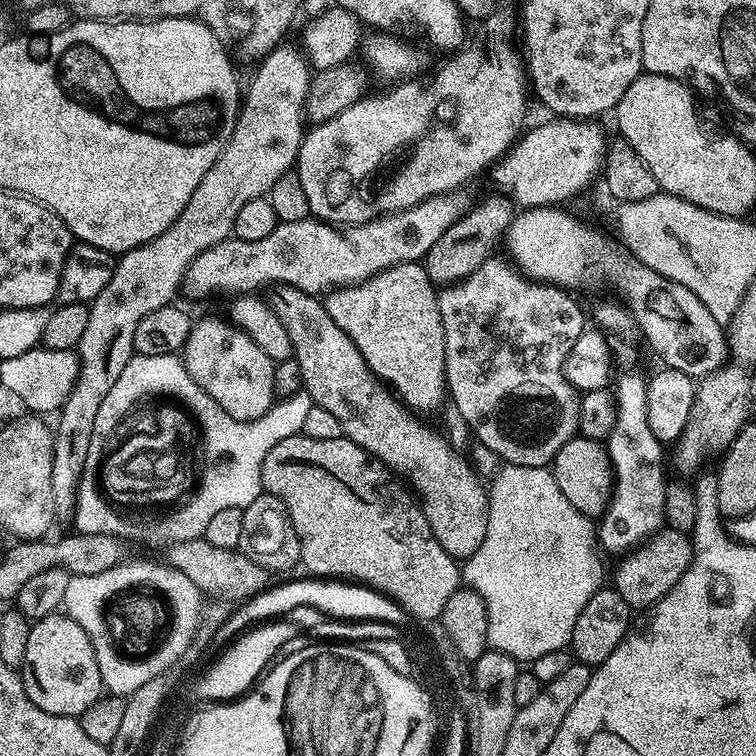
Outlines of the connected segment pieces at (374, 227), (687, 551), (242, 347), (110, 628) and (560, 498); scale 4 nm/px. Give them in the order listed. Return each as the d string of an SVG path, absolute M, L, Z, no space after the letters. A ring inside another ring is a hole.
M457 190L443 192L437 196L426 198L414 206L410 206L401 212L389 212L386 216L379 216L368 220L365 224L353 224L340 227L329 224L326 220L309 218L302 222L277 223L276 229L266 238L258 238L258 242L246 242L229 238L210 246L208 250L202 250L192 262L190 262L184 274L182 292L194 299L200 300L203 296L216 296L219 292L226 292L229 296L250 294L258 286L268 286L273 283L294 285L296 289L318 296L330 289L345 287L349 284L357 284L375 276L386 269L400 264L415 264L423 261L428 251L458 222L464 217L470 207L467 191Z
M665 526L655 536L649 536L643 544L631 549L621 560L624 561L617 566L616 573L613 576L611 573L611 587L622 594L629 608L647 610L676 585L682 574L686 574L692 561L692 541L685 533Z
M197 319L184 343L182 359L190 378L230 414L233 422L257 420L272 408L274 361L262 354L257 344L231 319Z
M129 581L114 586L109 597L101 601L101 623L109 636L109 647L114 658L123 663L148 663L173 639L176 624L176 604L166 588L151 581Z
M504 464L496 472L496 477L493 478L492 484L490 480L490 487L488 488L488 521L486 522L486 538L482 542L482 546L478 546L478 550L474 550L474 554L463 561L462 564L462 580L469 589L477 592L481 596L482 602L485 603L485 614L488 619L488 648L506 654L510 658L514 658L518 662L531 662L542 658L542 654L551 654L553 650L562 650L568 648L572 639L572 631L574 630L574 622L578 622L578 614L582 614L582 606L586 606L586 602L590 602L590 598L594 598L594 594L602 587L606 580L606 572L604 576L604 564L600 561L602 557L602 549L598 543L598 528L594 523L593 517L584 516L578 510L574 510L574 506L570 506L569 500L562 495L562 490L558 486L558 482L554 482L554 474L551 467L545 466L542 468L535 468L534 466L518 466L517 464Z

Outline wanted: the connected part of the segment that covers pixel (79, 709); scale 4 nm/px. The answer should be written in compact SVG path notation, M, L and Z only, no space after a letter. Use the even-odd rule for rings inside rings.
M53 614L32 624L30 639L26 642L26 658L18 671L20 673L20 681L24 683L24 689L30 698L30 702L34 702L34 706L38 706L38 710L46 710L46 714L58 714L59 716L74 716L78 718L87 708L94 706L94 702L100 699L102 693L105 691L102 674L98 670L98 658L94 658L94 646L90 646L90 638L86 634L86 630L82 630L82 626L78 626L78 622L74 622L66 614Z

